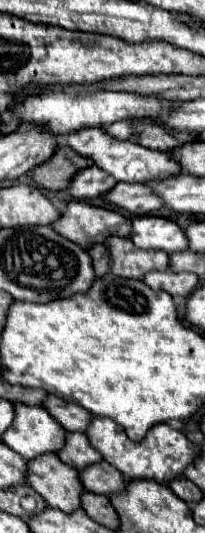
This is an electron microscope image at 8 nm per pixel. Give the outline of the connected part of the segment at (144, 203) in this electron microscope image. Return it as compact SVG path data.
M118 182L114 190L108 190L106 194L102 194L102 198L110 204L128 210L134 216L144 216L148 212L162 208L162 200L150 188L146 188L146 184Z

